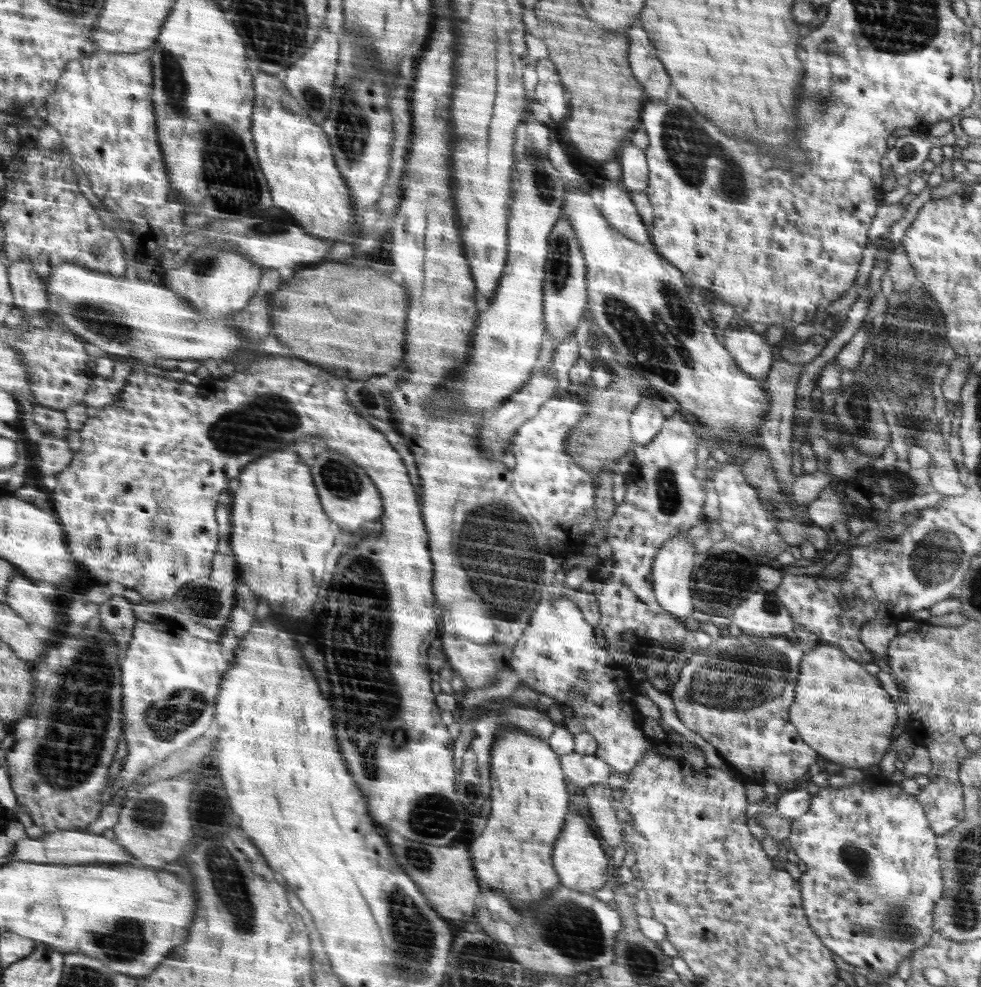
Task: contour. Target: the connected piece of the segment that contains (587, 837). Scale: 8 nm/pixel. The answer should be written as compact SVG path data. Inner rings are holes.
M576 812L573 814L572 818L568 818L568 824L564 824L564 836L560 836L560 844L556 844L554 867L557 874L560 872L559 880L562 885L580 892L594 892L601 889L608 878L608 858L586 820Z

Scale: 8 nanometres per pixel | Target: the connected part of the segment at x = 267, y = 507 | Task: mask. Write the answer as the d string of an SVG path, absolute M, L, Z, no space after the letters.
M280 448L244 467L240 480L242 488L236 492L234 498L234 532L231 534L231 542L242 566L244 580L262 600L268 602L274 616L276 612L280 612L280 616L292 622L308 618L314 602L318 600L320 582L326 570L324 558L334 544L330 518L320 506L310 468L306 462L300 460L296 450Z

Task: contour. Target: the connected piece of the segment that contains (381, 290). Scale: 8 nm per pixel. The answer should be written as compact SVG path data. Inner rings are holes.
M338 260L328 262L306 265L286 274L280 288L270 294L271 333L290 346L290 352L298 358L316 360L322 366L328 360L330 366L346 368L346 376L352 380L368 380L372 374L384 374L402 365L408 300L402 285L392 282L398 280L397 276L340 264ZM346 338L352 348L346 348Z

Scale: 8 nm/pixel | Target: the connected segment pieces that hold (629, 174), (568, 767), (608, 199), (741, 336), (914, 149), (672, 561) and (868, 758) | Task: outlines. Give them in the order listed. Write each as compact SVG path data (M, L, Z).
M626 146L618 162L622 165L622 184L629 191L645 192L649 186L649 165L644 152L637 146Z
M572 751L563 755L561 760L569 782L583 789L590 784L606 782L612 774L612 768L596 754L582 755Z
M600 182L602 189L602 215L612 227L624 233L631 240L644 244L648 240L646 226L642 217L636 212L636 206L630 200L630 194L624 192L614 182Z
M746 324L744 328L730 328L721 332L728 352L735 357L735 362L748 375L758 379L760 383L766 380L766 374L772 368L772 347L768 346L758 334Z
M950 131L946 136L935 138L932 136L910 135L900 136L896 145L888 151L888 160L891 162L891 171L902 181L914 170L920 169L924 160L928 158L928 152L932 147L956 145L959 137L958 131Z
M680 531L672 539L664 543L664 546L658 549L654 563L652 563L652 587L656 601L662 608L667 610L675 618L682 618L688 621L688 614L692 612L692 592L690 591L690 582L692 582L692 568L696 560L696 549L694 549L694 540L686 539L688 531Z
M820 642L808 652L808 660L804 660L804 676L800 676L800 692L796 692L796 704L792 704L792 720L796 720L796 728L804 732L804 740L816 748L828 760L840 762L850 768L872 766L882 760L892 742L892 730L896 724L896 710L892 698L882 690L876 676L868 674L864 666L836 645Z

